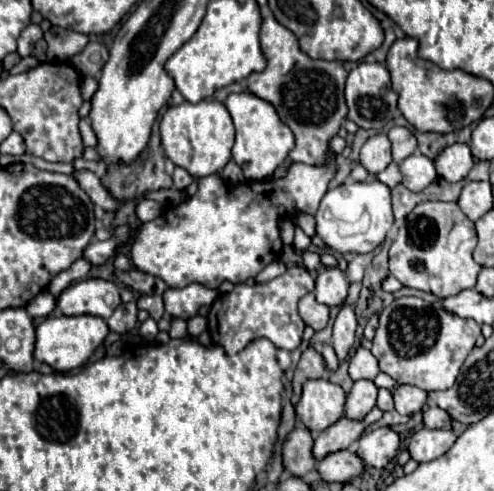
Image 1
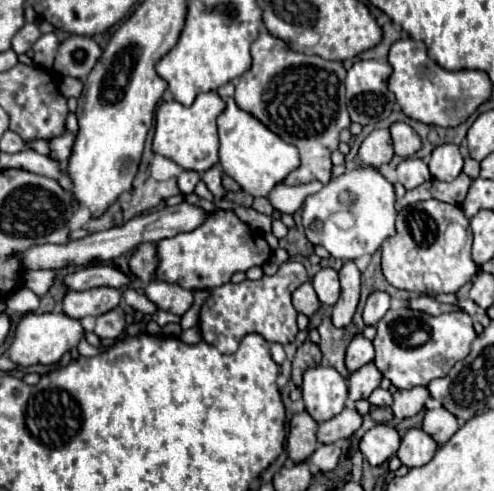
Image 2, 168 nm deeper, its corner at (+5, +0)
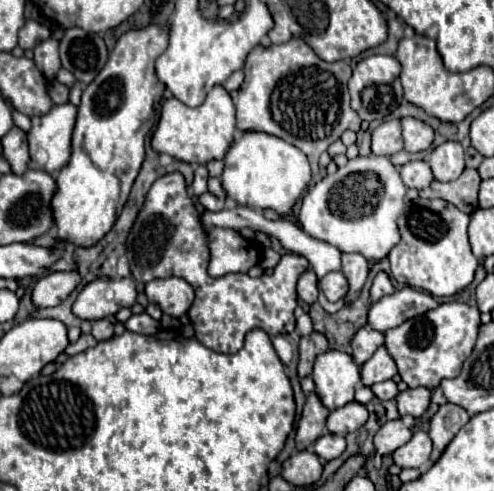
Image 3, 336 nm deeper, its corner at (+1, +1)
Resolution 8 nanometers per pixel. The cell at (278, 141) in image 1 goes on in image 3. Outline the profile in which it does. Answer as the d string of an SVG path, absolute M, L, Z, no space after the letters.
M264 132L238 134L224 158L224 164L222 186L230 200L248 208L270 208L280 216L294 214L296 202L312 180L308 158L296 146Z

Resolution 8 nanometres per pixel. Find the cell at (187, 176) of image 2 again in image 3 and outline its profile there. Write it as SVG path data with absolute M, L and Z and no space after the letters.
M196 166L196 172L194 172L194 182L192 182L192 192L194 196L198 198L200 194L206 192L206 184L208 184L208 168L206 166Z

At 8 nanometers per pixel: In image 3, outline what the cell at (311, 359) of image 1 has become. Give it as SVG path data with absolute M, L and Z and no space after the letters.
M312 332L310 336L302 336L300 340L300 362L298 362L298 376L304 378L312 374L312 366L318 354L328 350L326 336L320 332Z

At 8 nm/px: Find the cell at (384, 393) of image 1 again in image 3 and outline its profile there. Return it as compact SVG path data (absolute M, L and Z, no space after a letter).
M386 380L386 382L378 382L372 386L372 392L380 398L380 400L392 400L398 394L396 382L394 380Z

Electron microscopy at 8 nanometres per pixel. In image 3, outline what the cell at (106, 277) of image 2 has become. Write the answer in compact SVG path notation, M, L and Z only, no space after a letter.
M78 272L46 274L32 288L32 304L36 308L58 306L78 284L80 284Z

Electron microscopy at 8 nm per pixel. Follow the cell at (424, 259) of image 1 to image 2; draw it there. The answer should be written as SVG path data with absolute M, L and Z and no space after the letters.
M436 199L402 209L396 217L396 235L382 243L382 271L390 285L418 295L456 293L478 273L470 257L472 231L460 207Z

